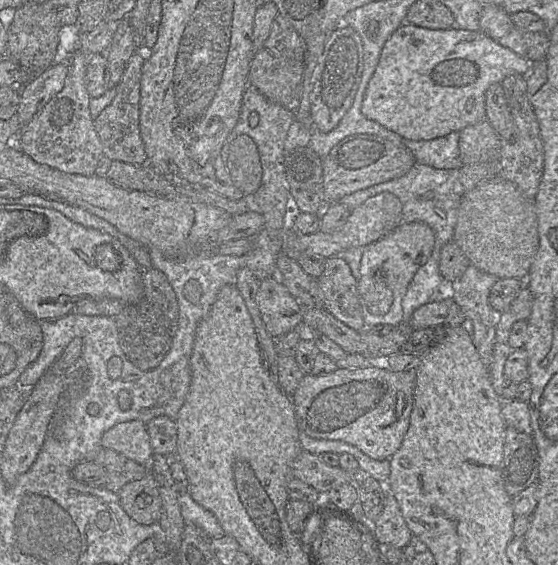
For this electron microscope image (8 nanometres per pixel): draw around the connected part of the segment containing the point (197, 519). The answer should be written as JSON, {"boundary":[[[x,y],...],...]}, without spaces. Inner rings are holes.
{"boundary":[[[188,492],[178,493],[178,503],[185,524],[200,528],[211,539],[226,535],[213,513],[196,503]]]}

